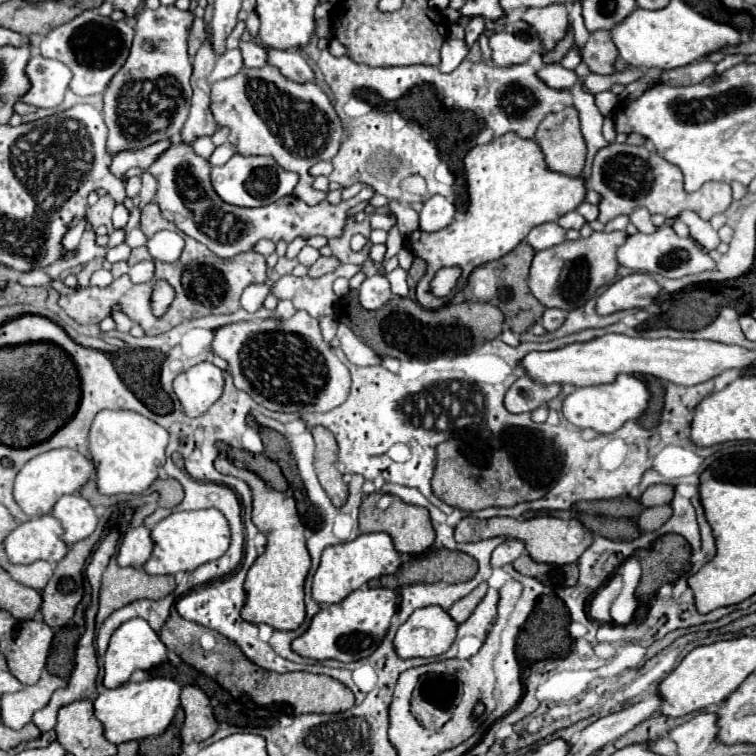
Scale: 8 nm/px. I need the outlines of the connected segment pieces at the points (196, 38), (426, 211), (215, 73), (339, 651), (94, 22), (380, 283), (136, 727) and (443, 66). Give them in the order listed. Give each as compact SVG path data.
M194 17L194 23L192 23L190 35L188 35L188 55L190 55L190 59L194 57L196 49L204 43L204 37L206 37L206 23L204 23L204 19Z
M434 195L424 201L420 211L420 229L422 231L440 231L450 225L454 219L454 205L440 195Z
M238 49L226 51L224 55L220 55L220 57L216 59L216 65L214 65L214 69L210 71L208 81L214 83L214 81L220 81L220 79L232 77L232 75L236 75L242 67L244 67L244 63L242 63L240 51L238 51Z
M360 587L352 591L348 597L344 597L340 603L322 607L310 621L308 629L292 641L292 649L302 655L316 661L324 659L336 659L336 661L360 661L374 653L374 649L384 639L390 619L396 611L398 599L392 589L370 589Z
M96 9L82 11L72 21L52 29L38 45L40 53L50 59L58 59L70 67L74 73L70 89L76 95L94 95L104 93L112 77L122 69L124 61L128 59L130 47L134 39L132 25L124 21L112 21L110 17L102 17Z
M384 275L368 277L360 287L360 305L364 309L380 309L390 299L392 299L392 291Z
M152 677L142 683L124 683L116 689L104 689L94 701L94 715L104 725L104 737L120 745L132 739L160 735L170 725L180 703L180 685L166 677Z
M454 39L454 43L444 43L442 45L442 63L438 65L438 69L442 73L452 73L468 55L468 47L464 41Z

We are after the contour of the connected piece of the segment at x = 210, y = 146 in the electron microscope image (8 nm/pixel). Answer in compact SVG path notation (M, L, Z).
M196 137L196 141L192 145L194 145L196 153L200 157L204 157L204 159L208 159L212 155L212 151L214 151L214 143L212 143L210 137Z

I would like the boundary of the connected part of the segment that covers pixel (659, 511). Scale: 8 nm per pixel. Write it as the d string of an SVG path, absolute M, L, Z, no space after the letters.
M670 505L642 509L642 513L638 517L638 529L640 531L656 531L656 529L660 529L660 525L664 525L664 521L668 521L670 515L672 515Z

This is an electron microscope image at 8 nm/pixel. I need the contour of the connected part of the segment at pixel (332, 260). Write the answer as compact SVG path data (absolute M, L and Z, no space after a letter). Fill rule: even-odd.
M332 255L332 257L320 257L320 259L310 267L308 275L310 275L310 277L322 277L322 275L326 275L326 273L336 271L340 265L342 265L342 263L340 263L334 255Z

